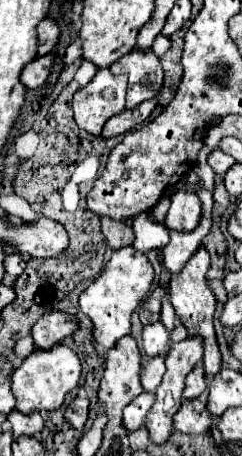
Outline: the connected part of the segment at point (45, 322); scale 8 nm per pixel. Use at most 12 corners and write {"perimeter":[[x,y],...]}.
{"perimeter":[[63,311],[45,313],[31,329],[37,349],[77,331],[77,319]]}

